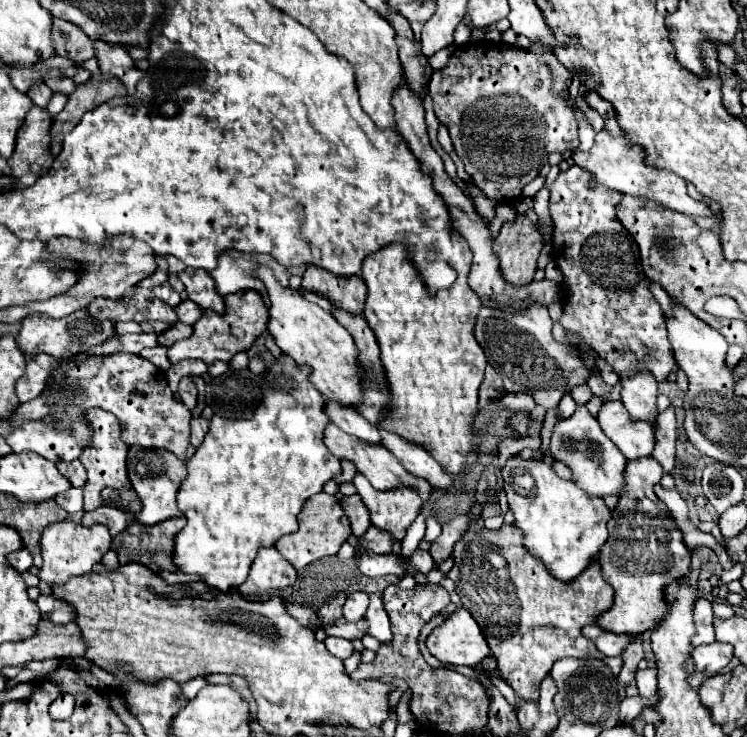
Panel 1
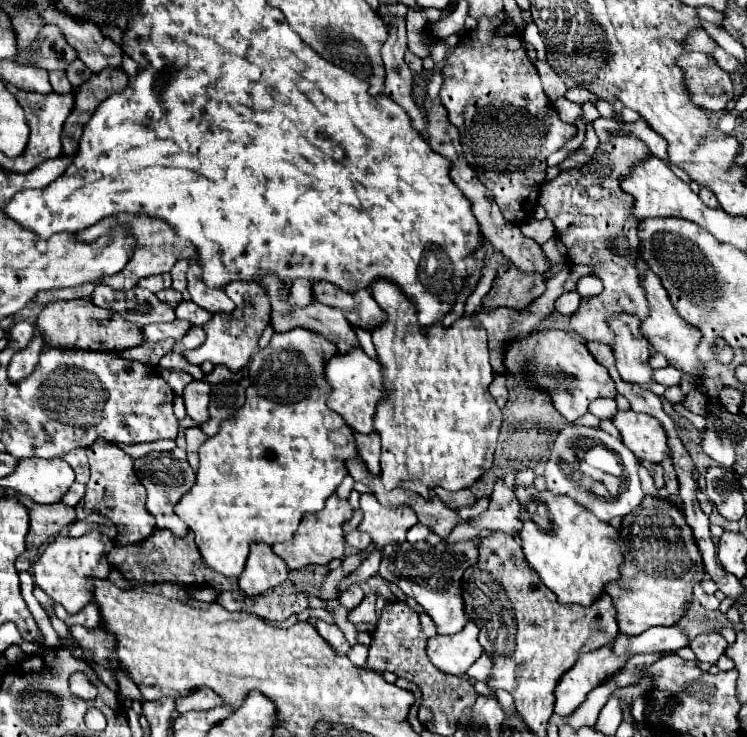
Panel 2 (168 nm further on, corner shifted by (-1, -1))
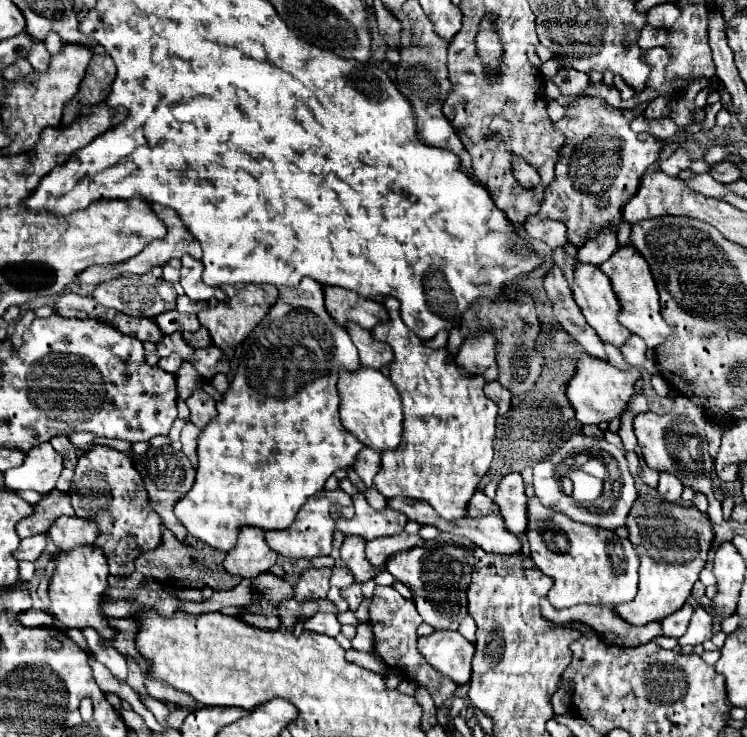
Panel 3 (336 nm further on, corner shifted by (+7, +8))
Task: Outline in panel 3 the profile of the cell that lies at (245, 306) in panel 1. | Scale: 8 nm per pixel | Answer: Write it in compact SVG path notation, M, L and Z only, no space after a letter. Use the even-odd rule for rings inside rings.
M230 285L226 289L226 295L228 295L226 303L218 301L218 299L210 299L208 307L198 313L198 319L210 331L212 343L216 347L224 349L224 355L228 359L232 359L234 349L242 343L242 339L262 321L262 317L268 313L268 309L276 303L278 289L274 285L246 285L244 289L240 289L238 285Z

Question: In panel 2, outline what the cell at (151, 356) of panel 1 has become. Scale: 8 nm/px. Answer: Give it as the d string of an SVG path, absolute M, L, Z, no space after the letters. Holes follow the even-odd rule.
M170 352L170 354L162 356L162 358L160 358L160 362L158 362L158 368L174 368L174 370L184 370L184 372L192 374L194 378L202 378L202 376L204 376L204 372L200 370L200 366L194 366L194 364L186 362L186 358L184 358L182 354L178 354L178 352Z

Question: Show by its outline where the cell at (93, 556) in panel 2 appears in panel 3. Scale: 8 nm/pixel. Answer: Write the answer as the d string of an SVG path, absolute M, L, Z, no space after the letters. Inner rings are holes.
M84 545L84 549L72 549L72 553L60 553L56 559L56 571L50 581L50 601L52 601L52 615L60 619L70 629L86 629L92 627L100 635L100 645L108 647L110 641L116 637L116 629L108 623L100 603L108 589L108 563L106 557L94 545Z

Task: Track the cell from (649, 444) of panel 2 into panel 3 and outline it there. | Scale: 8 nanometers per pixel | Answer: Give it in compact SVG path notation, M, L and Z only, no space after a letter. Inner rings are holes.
M677 396L674 399L671 414L682 417L672 417L672 415L656 415L656 413L640 413L634 417L634 433L638 437L638 445L644 449L642 457L648 467L654 471L668 471L676 475L684 487L692 487L694 491L702 491L712 503L714 493L712 493L712 465L714 459L708 453L708 439L706 439L706 421L704 421L704 411L696 405L692 405L687 397Z

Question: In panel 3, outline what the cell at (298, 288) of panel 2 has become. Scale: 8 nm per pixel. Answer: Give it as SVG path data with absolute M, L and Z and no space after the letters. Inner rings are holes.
M304 277L304 281L296 287L296 289L288 289L288 287L280 287L280 295L278 301L274 303L274 307L268 311L268 315L256 325L256 329L244 339L242 343L242 357L238 361L238 369L236 375L230 383L230 389L224 393L224 397L218 401L218 415L202 429L200 437L198 437L198 469L196 469L196 483L192 487L192 491L186 493L184 499L180 499L174 507L176 517L180 519L180 523L188 529L190 535L198 537L200 541L222 549L222 551L230 551L236 545L236 537L238 537L238 527L242 525L250 525L250 527L260 527L264 531L272 531L272 529L286 529L288 525L292 525L292 521L296 519L298 509L306 503L308 497L312 497L314 493L318 493L326 479L336 471L336 469L348 469L352 467L352 461L356 457L356 453L364 447L360 445L360 441L356 441L356 437L352 437L340 423L340 395L338 395L338 373L340 371L358 371L360 369L360 357L358 357L358 349L354 347L350 335L346 333L344 327L340 327L326 311L324 307L324 287L318 281L312 281L310 277Z

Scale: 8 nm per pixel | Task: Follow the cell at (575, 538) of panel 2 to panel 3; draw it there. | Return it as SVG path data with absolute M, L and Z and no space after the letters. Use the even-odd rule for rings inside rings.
M536 497L528 505L528 531L546 533L548 539L528 539L532 561L536 567L554 579L548 599L554 609L574 607L580 603L590 605L610 605L616 607L624 601L632 601L638 591L638 567L640 559L634 551L634 545L628 539L596 529L590 525L578 525L576 521L564 517L562 513L552 513L544 509ZM554 537L564 537L564 543L552 543Z

